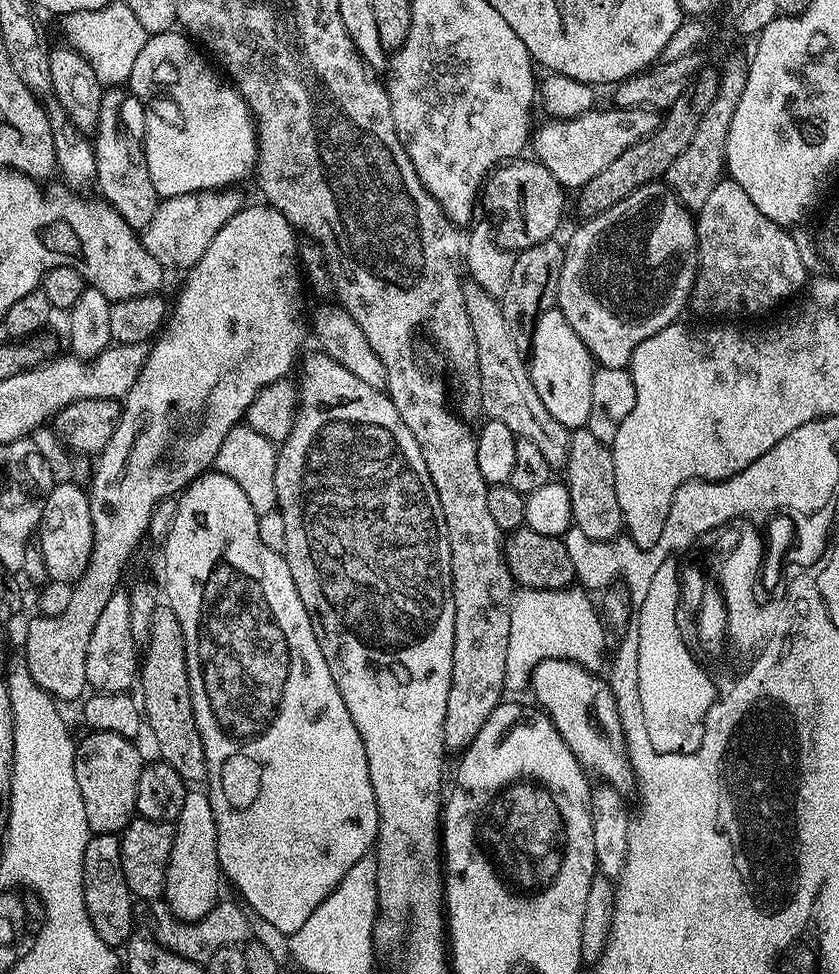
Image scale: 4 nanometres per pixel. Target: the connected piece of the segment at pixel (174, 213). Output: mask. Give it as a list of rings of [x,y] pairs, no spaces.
[[[213,190],[211,192],[191,192],[190,194],[180,194],[178,196],[165,196],[157,203],[154,210],[154,218],[150,218],[148,225],[142,229],[142,243],[144,249],[151,256],[158,258],[158,262],[165,270],[181,268],[187,270],[192,268],[200,259],[202,254],[206,254],[206,246],[214,242],[214,234],[234,218],[234,214],[242,207],[240,196],[236,190]]]

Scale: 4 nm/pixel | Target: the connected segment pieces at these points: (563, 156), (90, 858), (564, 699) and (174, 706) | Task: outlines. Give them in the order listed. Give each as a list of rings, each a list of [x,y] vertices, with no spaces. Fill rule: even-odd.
[[[609,106],[605,112],[598,112],[598,110],[584,112],[568,120],[549,119],[548,124],[542,125],[541,128],[539,125],[533,131],[530,137],[530,152],[546,170],[550,170],[550,174],[554,174],[554,178],[558,178],[558,182],[565,190],[572,190],[572,188],[579,190],[586,182],[590,182],[590,178],[594,178],[594,174],[602,174],[602,170],[606,170],[606,166],[610,166],[610,162],[614,162],[614,158],[618,158],[622,150],[630,150],[630,146],[646,139],[660,121],[661,117],[651,108],[617,108],[615,106]]]
[[[97,832],[89,835],[84,855],[84,897],[86,914],[90,914],[90,926],[94,926],[98,938],[102,938],[106,946],[117,950],[123,949],[134,935],[132,929],[134,897],[126,882],[126,874],[122,870],[120,836],[115,832],[110,834]]]
[[[543,661],[533,670],[530,692],[536,695],[535,703],[551,718],[580,765],[593,777],[596,775],[600,779],[597,781],[627,794],[636,788],[636,775],[628,757],[628,745],[624,743],[612,686],[598,677],[595,671],[588,671],[574,661]]]
[[[171,610],[157,611],[153,618],[153,628],[149,644],[145,649],[146,662],[141,665],[138,678],[139,695],[142,697],[142,716],[146,728],[156,739],[159,759],[174,766],[186,782],[203,781],[208,774],[206,750],[202,750],[202,738],[194,720],[192,699],[190,698],[190,678],[186,666],[186,642],[182,626]]]

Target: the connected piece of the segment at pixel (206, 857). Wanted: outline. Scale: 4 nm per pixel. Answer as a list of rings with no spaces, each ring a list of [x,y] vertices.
[[[189,790],[186,802],[182,802],[182,814],[174,821],[176,833],[174,846],[164,875],[164,895],[170,910],[183,920],[197,920],[221,899],[222,873],[218,862],[218,826],[214,822],[214,810],[208,801],[207,791]]]

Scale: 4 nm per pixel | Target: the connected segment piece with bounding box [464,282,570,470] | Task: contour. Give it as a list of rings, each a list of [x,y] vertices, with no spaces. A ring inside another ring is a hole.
[[[468,282],[464,284],[464,301],[466,314],[476,336],[480,371],[480,407],[483,415],[487,419],[510,426],[510,430],[519,439],[534,442],[534,446],[542,450],[542,458],[546,458],[549,469],[563,469],[567,465],[570,450],[569,429],[564,428],[562,422],[558,422],[558,418],[554,418],[554,414],[546,410],[546,406],[542,406],[542,398],[538,398],[538,390],[534,390],[525,353],[518,350],[514,334],[510,334],[510,326],[506,326],[499,299],[478,285]]]

